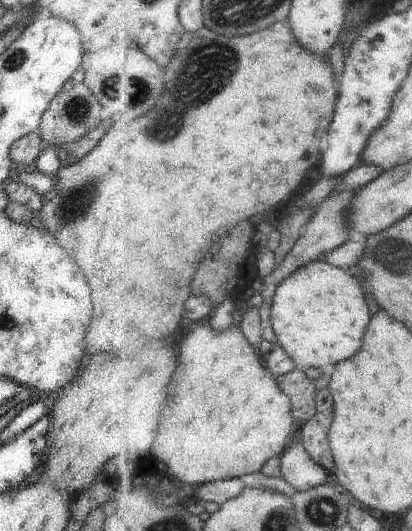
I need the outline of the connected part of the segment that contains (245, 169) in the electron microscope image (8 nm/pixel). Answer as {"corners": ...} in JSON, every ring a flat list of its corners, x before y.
{"corners":[[286,22,272,24,262,32,240,38,220,36,208,28,202,28,198,32,186,32,178,46,178,58,174,58,174,62,170,62,170,66,166,68,166,88,156,108,152,108,148,114,144,114,142,118,130,124,128,122,114,124,82,160,60,168,56,172,53,176,56,182,55,188,51,195,43,199,42,207,35,215,41,221,40,228,46,228,48,234,52,234,58,240,58,244,66,248,68,254,72,248,72,258,86,276,86,284,90,288,90,304,92,304,90,326,86,330,88,346,94,346,98,352,108,352,112,358,132,358,146,344,168,338,168,334,176,334,178,326,186,318,186,302,192,295,194,274,200,268,198,266,200,260,206,258,210,248,220,238,226,238,233,228,248,225,248,220,252,216,260,214,265,217,269,210,276,208,278,204,284,204,294,190,302,184,308,170,312,170,318,164,320,132,322,130,326,132,330,122,333,122,339,101,337,86,339,83,338,79,335,82,332,72,334,65,331,66,331,63,333,61,330,61,329,54,320,58,318,54,306,50]]}

